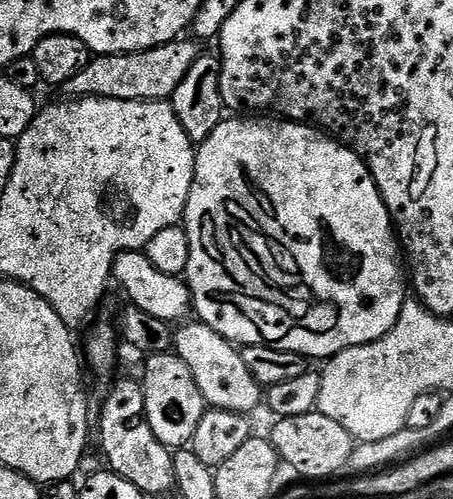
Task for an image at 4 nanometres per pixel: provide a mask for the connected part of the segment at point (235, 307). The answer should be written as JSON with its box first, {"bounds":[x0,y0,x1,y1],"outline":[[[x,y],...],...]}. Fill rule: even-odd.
{"bounds":[182,116,405,360],"outline":[[[267,116],[224,117],[223,121],[217,124],[217,128],[209,132],[206,140],[198,143],[193,188],[189,188],[187,211],[183,213],[182,225],[189,236],[189,264],[185,281],[191,289],[194,313],[198,321],[213,328],[213,332],[217,332],[236,347],[268,346],[281,352],[299,354],[308,360],[329,360],[343,350],[377,341],[390,332],[393,324],[397,324],[397,316],[401,316],[405,301],[405,270],[401,265],[401,247],[397,241],[397,231],[385,200],[366,164],[349,147],[325,136],[323,131],[313,126],[302,122],[272,120]]]}

